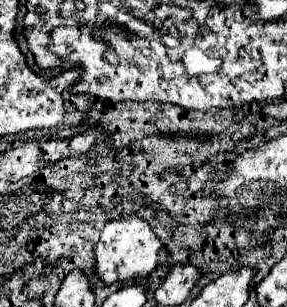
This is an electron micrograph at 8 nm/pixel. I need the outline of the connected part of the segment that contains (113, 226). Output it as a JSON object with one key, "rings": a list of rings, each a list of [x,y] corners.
{"rings":[[[123,216],[119,220],[111,220],[105,224],[101,238],[95,246],[95,276],[105,284],[123,284],[133,282],[137,278],[149,276],[157,268],[157,252],[161,248],[161,240],[151,232],[149,224],[137,216]]]}

